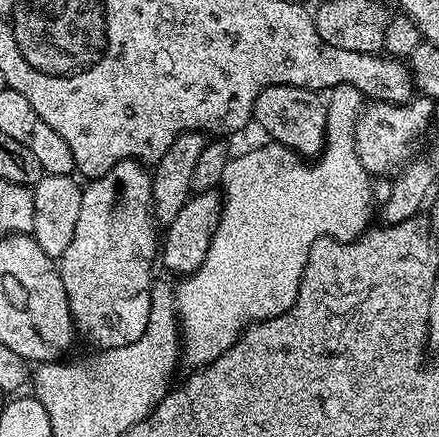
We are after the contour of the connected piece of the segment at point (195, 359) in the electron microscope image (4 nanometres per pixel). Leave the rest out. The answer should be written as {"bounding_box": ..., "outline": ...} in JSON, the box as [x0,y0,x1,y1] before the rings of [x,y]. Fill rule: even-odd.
{"bounding_box":[174,85,373,369],"outline":[[[338,85],[327,92],[326,99],[328,105],[328,116],[326,117],[328,136],[324,142],[323,151],[320,152],[315,161],[305,161],[301,156],[295,155],[289,147],[284,147],[281,143],[271,141],[264,141],[261,147],[256,147],[253,151],[244,151],[241,155],[233,154],[229,158],[226,169],[224,170],[224,181],[222,184],[224,208],[220,214],[220,224],[216,226],[216,232],[210,241],[210,249],[206,253],[206,257],[202,261],[200,268],[193,272],[192,275],[181,278],[174,287],[176,293],[176,314],[180,317],[180,357],[183,366],[188,366],[188,369],[199,369],[210,365],[215,359],[222,357],[222,353],[226,353],[226,349],[233,347],[239,341],[241,335],[252,324],[262,323],[266,319],[273,319],[279,315],[285,315],[296,304],[298,289],[302,281],[302,273],[306,269],[306,261],[308,260],[308,254],[314,245],[314,241],[327,237],[348,243],[351,239],[356,239],[364,234],[366,228],[369,226],[368,210],[372,207],[373,180],[370,178],[368,170],[362,165],[362,161],[358,161],[358,153],[354,145],[356,122],[361,111],[366,106],[364,94],[358,89],[354,89],[354,85]]]}

